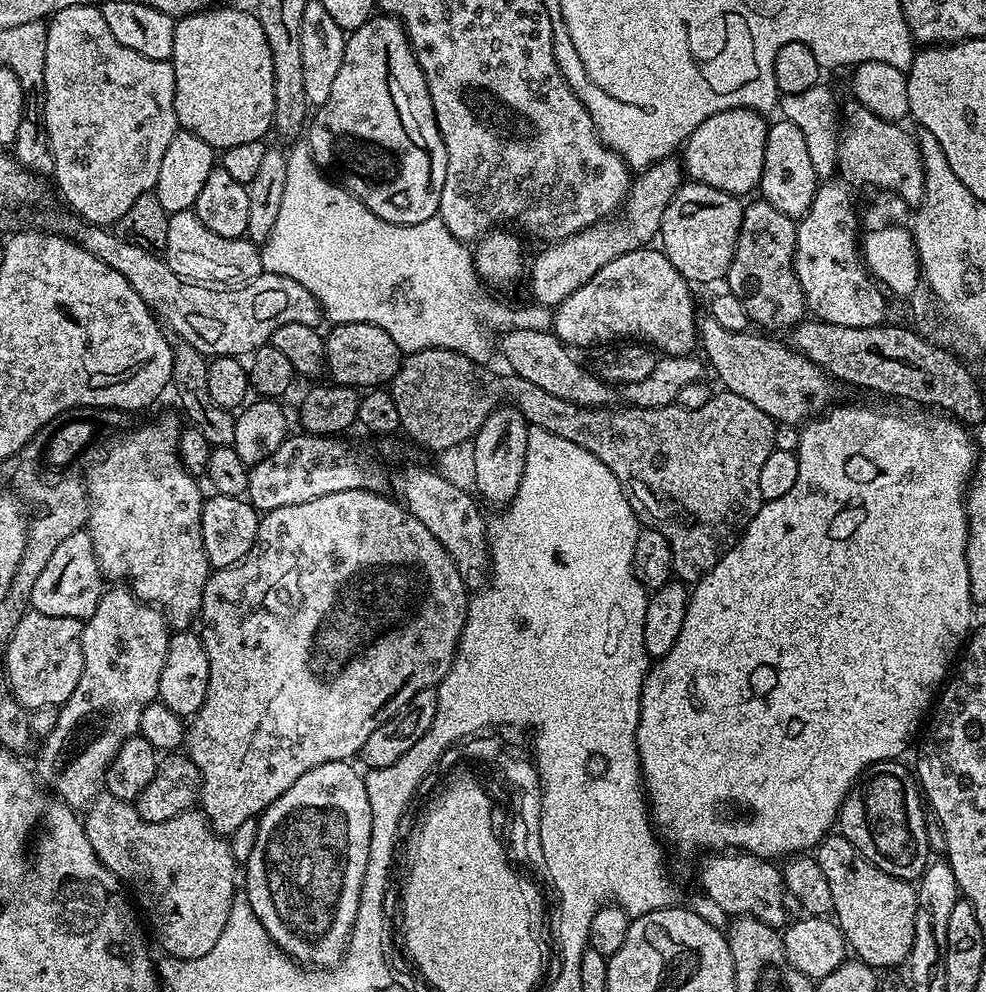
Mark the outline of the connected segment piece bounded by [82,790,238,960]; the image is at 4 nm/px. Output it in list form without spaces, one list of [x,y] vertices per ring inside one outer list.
[[[104,790],[101,791],[100,795],[92,799],[92,803],[88,805],[82,819],[84,821],[84,829],[86,830],[86,838],[90,838],[90,846],[94,846],[94,854],[98,854],[100,861],[130,889],[139,911],[143,915],[144,912],[148,915],[148,920],[152,923],[152,932],[156,935],[157,942],[168,951],[165,953],[177,960],[193,960],[194,958],[202,958],[202,954],[207,954],[214,946],[214,942],[218,942],[218,938],[222,936],[222,926],[226,926],[226,918],[230,916],[230,906],[233,900],[237,899],[238,862],[232,857],[227,839],[221,833],[213,830],[208,817],[204,815],[203,811],[189,810],[178,814],[174,818],[166,818],[166,822],[146,822],[137,814],[135,807],[129,801],[119,800]]]

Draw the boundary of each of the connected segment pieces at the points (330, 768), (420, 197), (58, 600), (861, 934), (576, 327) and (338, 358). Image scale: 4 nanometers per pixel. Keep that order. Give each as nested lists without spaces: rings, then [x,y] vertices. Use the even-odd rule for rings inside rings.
[[[335,760],[334,762],[322,762],[322,766],[314,766],[314,770],[306,770],[298,782],[274,798],[265,812],[260,813],[256,820],[256,837],[254,838],[254,850],[250,850],[250,858],[246,862],[245,870],[242,872],[242,892],[250,902],[252,913],[262,922],[266,934],[277,946],[301,966],[311,966],[313,969],[331,969],[339,965],[346,955],[349,936],[352,926],[356,921],[358,906],[360,905],[360,890],[364,875],[366,874],[366,862],[370,854],[370,826],[372,815],[370,814],[370,798],[366,794],[364,776],[352,769],[353,765],[346,760]]]
[[[373,15],[371,20],[355,29],[345,39],[342,66],[338,70],[338,75],[334,77],[334,87],[330,89],[330,98],[326,98],[326,102],[315,109],[314,115],[307,125],[306,143],[308,149],[312,152],[316,165],[329,177],[339,181],[352,195],[359,198],[378,218],[382,218],[391,224],[417,224],[418,222],[426,222],[426,218],[439,213],[442,182],[446,182],[446,146],[442,142],[442,134],[438,130],[438,122],[434,114],[434,106],[430,102],[430,90],[426,86],[426,78],[418,66],[416,55],[412,52],[404,27],[395,16]]]
[[[81,530],[70,534],[70,538],[62,541],[58,550],[50,554],[50,562],[46,562],[42,574],[38,574],[38,582],[34,582],[30,604],[42,614],[50,614],[54,618],[74,618],[83,622],[92,617],[94,610],[98,610],[98,602],[105,591],[106,580],[98,566],[90,534],[87,530]]]
[[[829,834],[816,845],[814,855],[826,882],[830,882],[830,895],[834,897],[832,911],[834,919],[840,925],[847,947],[854,951],[855,959],[873,970],[903,965],[914,946],[914,914],[918,910],[916,884],[911,880],[899,880],[874,866],[865,856],[861,856],[850,841],[839,834]]]
[[[652,246],[639,248],[630,254],[614,258],[610,266],[602,266],[602,270],[598,270],[598,274],[594,274],[586,286],[578,286],[570,298],[556,305],[554,335],[573,349],[588,348],[595,340],[620,342],[631,338],[636,342],[647,342],[666,356],[687,356],[693,351],[692,347],[695,349],[698,344],[698,315],[696,316],[696,304],[692,301],[691,291],[693,289],[688,281],[682,274],[678,274],[678,270],[674,270],[663,251]]]
[[[366,322],[333,324],[324,336],[324,366],[331,383],[344,384],[357,390],[371,390],[387,385],[400,369],[400,347],[378,326]]]

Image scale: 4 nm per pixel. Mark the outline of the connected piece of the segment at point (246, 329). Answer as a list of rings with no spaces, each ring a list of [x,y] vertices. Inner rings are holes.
[[[68,214],[58,232],[59,235],[71,238],[82,250],[94,254],[94,258],[106,262],[110,270],[118,270],[118,274],[122,274],[122,278],[134,286],[134,294],[138,294],[138,298],[142,298],[142,302],[146,302],[146,306],[171,331],[209,358],[251,357],[257,348],[269,343],[274,330],[278,330],[278,326],[286,326],[286,322],[302,322],[302,326],[314,329],[321,327],[320,304],[314,294],[310,294],[306,286],[298,286],[294,278],[263,271],[249,284],[239,286],[194,284],[174,274],[174,270],[170,270],[167,262],[157,253],[142,250],[142,246],[134,246],[118,238],[115,231],[90,224],[75,214]]]

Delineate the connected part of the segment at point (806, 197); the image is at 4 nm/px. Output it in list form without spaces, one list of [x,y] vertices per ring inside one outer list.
[[[783,118],[777,119],[777,121],[777,124],[772,122],[768,126],[764,169],[762,170],[762,178],[758,185],[758,192],[762,199],[770,202],[770,206],[774,206],[774,210],[782,210],[782,214],[799,218],[808,213],[810,206],[814,202],[818,179],[814,172],[813,163],[810,162],[809,151],[806,148],[806,138],[802,136],[802,131],[798,130],[798,127],[794,126],[792,122]]]

